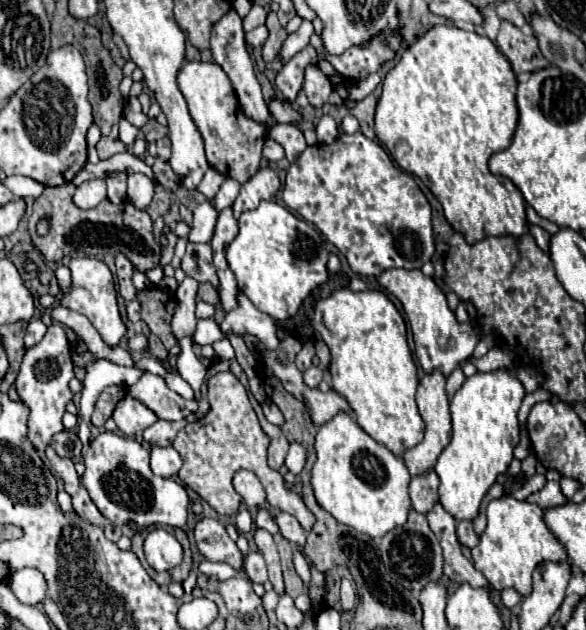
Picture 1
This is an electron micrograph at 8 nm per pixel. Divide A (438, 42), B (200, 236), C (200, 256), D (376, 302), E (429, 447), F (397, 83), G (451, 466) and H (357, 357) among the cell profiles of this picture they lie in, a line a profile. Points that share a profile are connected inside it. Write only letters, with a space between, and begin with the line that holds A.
A F
B
C
D H
E
G

